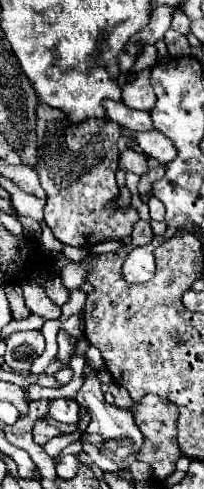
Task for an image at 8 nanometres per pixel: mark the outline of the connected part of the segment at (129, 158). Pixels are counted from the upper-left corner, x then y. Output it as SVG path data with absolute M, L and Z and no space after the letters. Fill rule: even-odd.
M121 151L119 153L119 159L121 163L125 165L127 171L133 171L137 175L145 175L149 171L149 165L147 165L147 155L145 153L137 153L137 151Z

